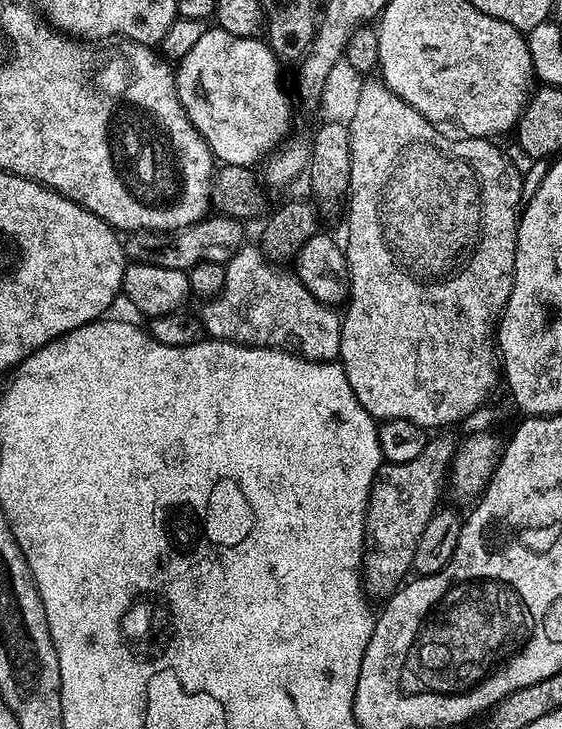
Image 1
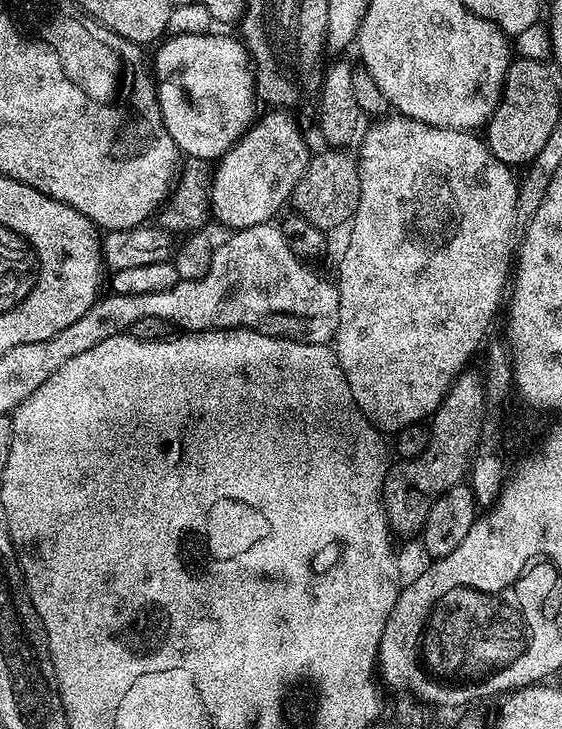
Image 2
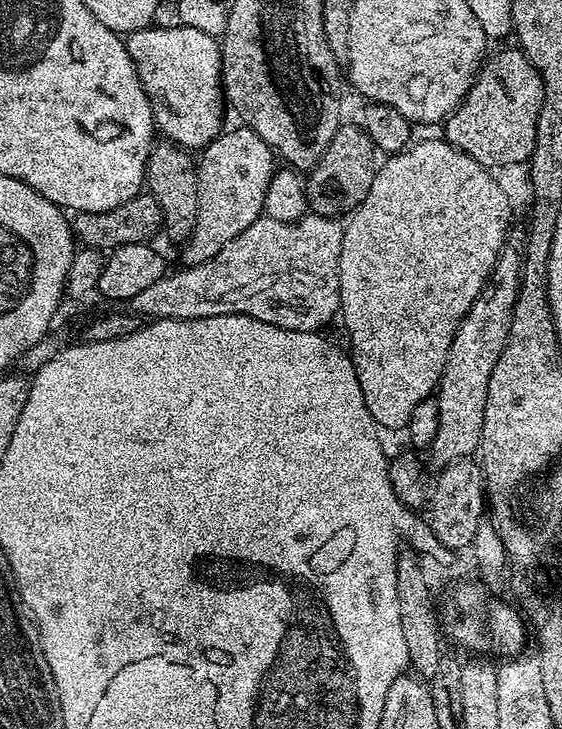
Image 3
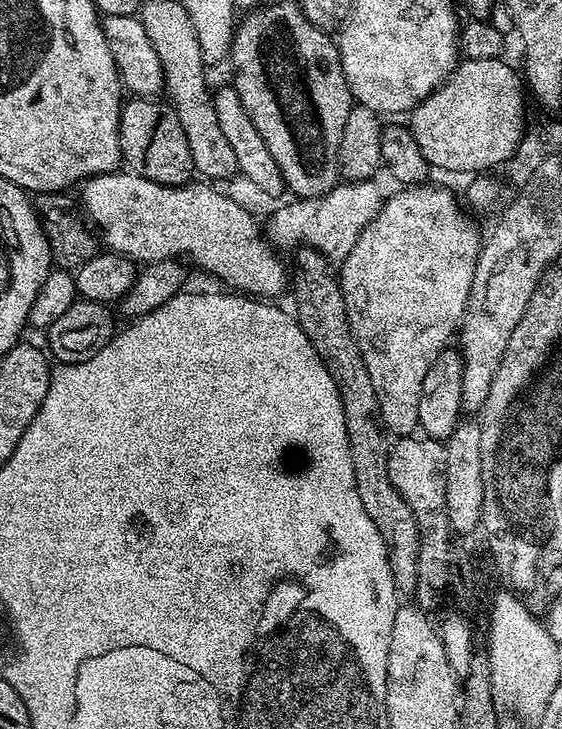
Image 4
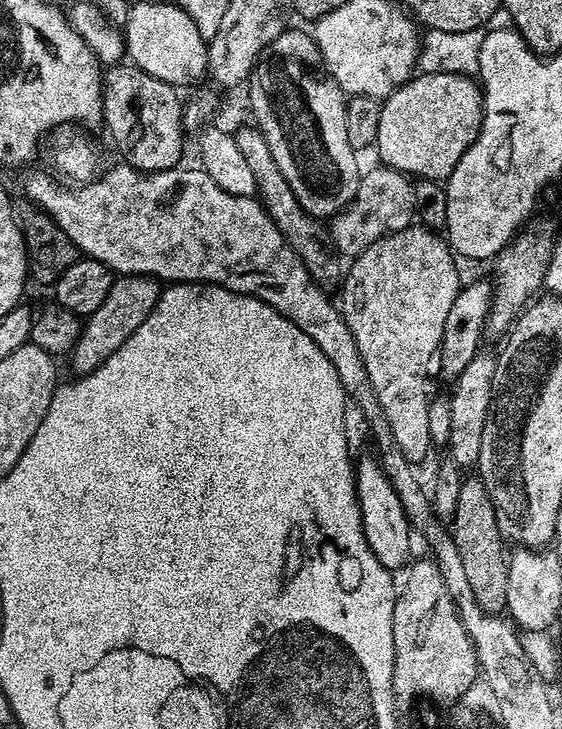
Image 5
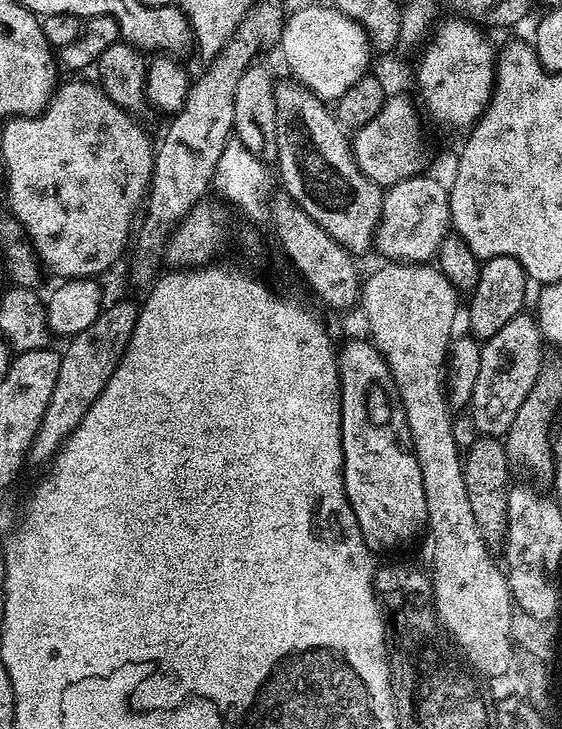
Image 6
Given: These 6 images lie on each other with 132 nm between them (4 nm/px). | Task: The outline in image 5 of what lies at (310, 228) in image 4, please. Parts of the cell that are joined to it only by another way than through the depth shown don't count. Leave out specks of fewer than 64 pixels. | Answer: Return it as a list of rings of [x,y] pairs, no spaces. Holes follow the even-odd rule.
[[[375,167],[369,172],[367,169],[361,175],[355,198],[348,203],[347,208],[343,208],[330,220],[330,231],[336,250],[348,258],[359,256],[389,232],[400,232],[414,220],[416,193],[413,181],[403,172],[395,172],[393,168]]]

